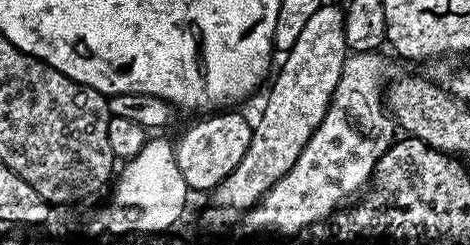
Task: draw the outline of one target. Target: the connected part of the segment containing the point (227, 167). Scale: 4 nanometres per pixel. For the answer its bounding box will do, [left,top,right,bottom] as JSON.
[175,112,253,191]

